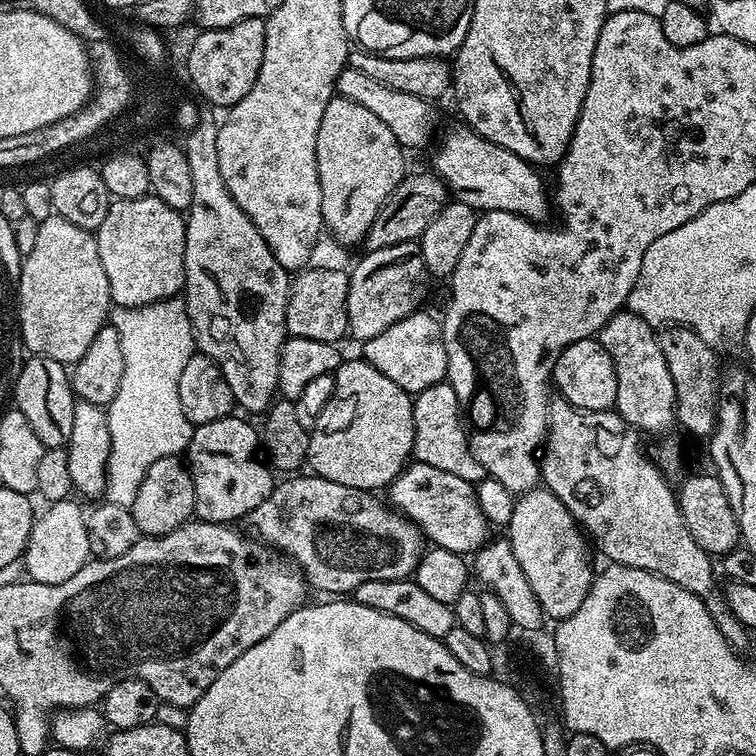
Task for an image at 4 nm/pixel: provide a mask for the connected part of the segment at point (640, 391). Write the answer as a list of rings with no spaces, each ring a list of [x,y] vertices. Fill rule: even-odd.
[[[621,310],[614,314],[614,318],[610,318],[610,322],[606,322],[606,326],[602,326],[598,339],[614,362],[618,378],[615,411],[620,413],[620,417],[644,434],[664,432],[671,424],[675,425],[674,382],[670,378],[670,369],[666,367],[666,358],[662,358],[660,342],[653,325],[638,318],[638,314]]]

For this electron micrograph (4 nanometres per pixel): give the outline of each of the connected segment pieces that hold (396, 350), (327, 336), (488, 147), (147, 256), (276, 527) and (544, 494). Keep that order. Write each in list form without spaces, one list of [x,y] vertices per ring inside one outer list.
[[[425,310],[411,312],[406,318],[394,322],[394,326],[382,330],[374,338],[363,341],[363,359],[368,361],[374,370],[382,370],[390,382],[402,386],[410,394],[426,390],[441,383],[448,375],[448,359],[444,345],[444,329],[441,321],[436,320]]]
[[[308,266],[291,281],[286,306],[288,336],[314,338],[314,342],[336,344],[348,331],[348,277],[344,270]]]
[[[467,126],[459,127],[452,128],[444,137],[439,137],[440,145],[438,140],[435,145],[436,153],[432,156],[431,167],[443,180],[447,191],[459,203],[480,212],[506,210],[524,216],[527,220],[547,221],[548,192],[536,173],[539,171],[501,144],[482,138]]]
[[[146,195],[142,198],[130,198],[129,200],[113,199],[106,210],[106,218],[102,218],[102,226],[95,230],[96,241],[98,242],[98,258],[102,258],[102,270],[106,270],[106,282],[110,282],[110,294],[113,305],[121,308],[141,308],[147,304],[153,304],[159,300],[173,299],[184,287],[184,225],[185,217],[175,212],[166,202],[162,202],[154,195]]]
[[[292,474],[284,481],[277,483],[272,489],[270,498],[266,498],[266,502],[262,502],[255,508],[250,517],[252,523],[251,531],[263,543],[271,546],[273,549],[279,550],[289,561],[294,562],[295,567],[300,569],[305,575],[309,585],[312,584],[320,592],[332,592],[328,594],[352,594],[358,586],[362,586],[362,582],[370,582],[371,580],[407,580],[413,575],[418,566],[418,562],[422,558],[422,554],[426,551],[426,537],[421,532],[420,527],[413,521],[409,520],[407,516],[396,511],[391,503],[379,500],[379,495],[372,492],[364,492],[361,488],[351,488],[350,486],[341,486],[339,482],[330,482],[326,478],[317,476],[315,474],[307,474],[308,476],[300,476],[304,474]]]
[[[537,486],[515,500],[506,532],[512,553],[545,615],[553,620],[570,617],[585,601],[594,579],[587,537],[565,504],[548,489]]]

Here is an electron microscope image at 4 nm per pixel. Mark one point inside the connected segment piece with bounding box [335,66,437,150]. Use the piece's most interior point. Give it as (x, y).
(412, 120)

